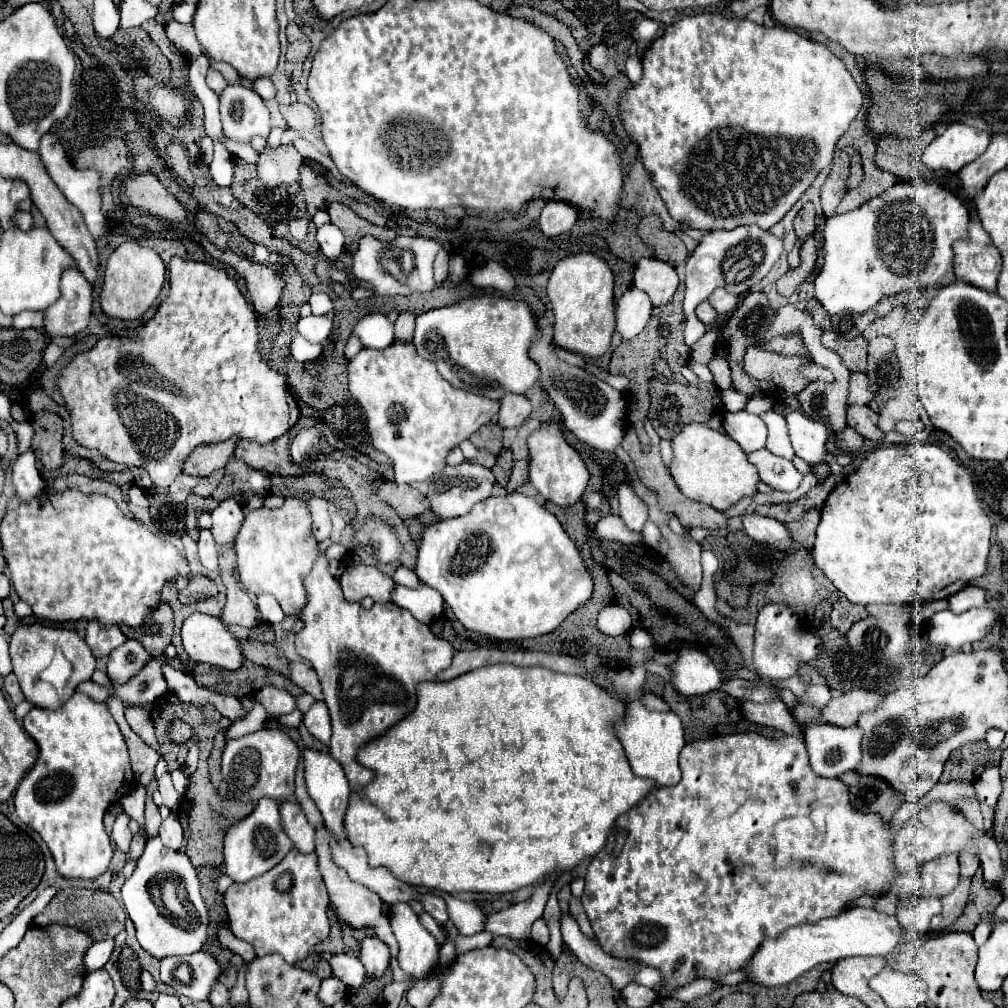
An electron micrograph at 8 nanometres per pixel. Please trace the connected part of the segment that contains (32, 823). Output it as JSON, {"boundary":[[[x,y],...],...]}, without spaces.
{"boundary":[[[77,691],[55,711],[33,707],[25,715],[23,727],[39,745],[39,761],[17,787],[15,809],[19,819],[43,837],[57,871],[65,879],[101,877],[115,851],[105,833],[103,815],[135,783],[119,725],[105,703],[91,701],[91,697]]]}

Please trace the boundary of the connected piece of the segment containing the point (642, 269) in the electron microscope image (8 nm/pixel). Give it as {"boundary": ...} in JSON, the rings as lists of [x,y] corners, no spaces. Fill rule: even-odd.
{"boundary":[[[641,259],[635,267],[633,285],[649,295],[653,307],[663,307],[673,297],[679,279],[669,263],[659,259]]]}

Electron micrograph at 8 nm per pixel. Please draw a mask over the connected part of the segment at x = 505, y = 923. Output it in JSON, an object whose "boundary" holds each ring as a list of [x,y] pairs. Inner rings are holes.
{"boundary":[[[545,883],[537,887],[531,899],[501,909],[499,913],[487,915],[485,931],[489,931],[493,937],[503,935],[511,939],[529,939],[533,921],[543,915],[549,891],[551,891],[551,883]]]}

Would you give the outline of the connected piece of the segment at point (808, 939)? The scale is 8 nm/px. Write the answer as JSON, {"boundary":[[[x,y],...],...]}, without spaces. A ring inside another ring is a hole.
{"boundary":[[[853,907],[837,917],[821,919],[819,923],[813,923],[813,925],[809,923],[797,925],[781,933],[777,939],[767,939],[745,971],[759,985],[777,987],[801,977],[805,971],[813,969],[819,963],[855,957],[855,955],[861,955],[861,957],[887,955],[903,941],[903,935],[905,931],[897,921],[897,917],[891,917],[867,907]]]}

